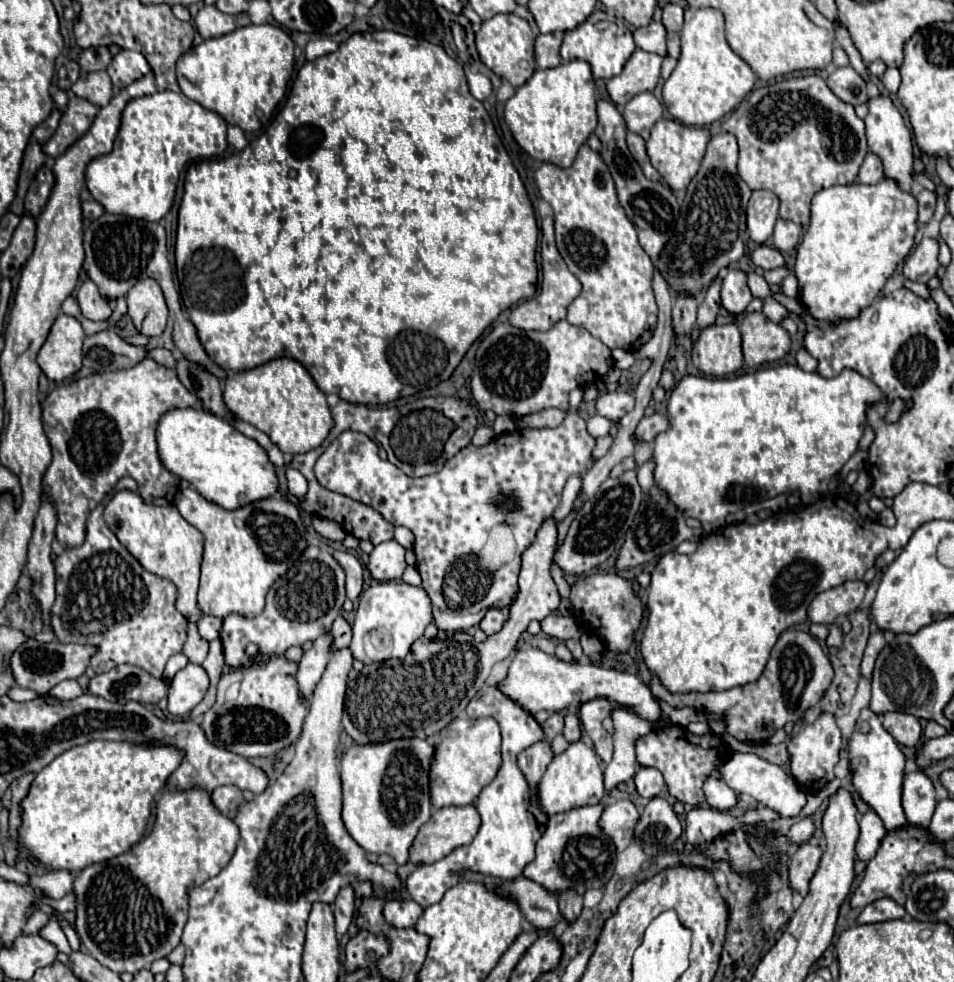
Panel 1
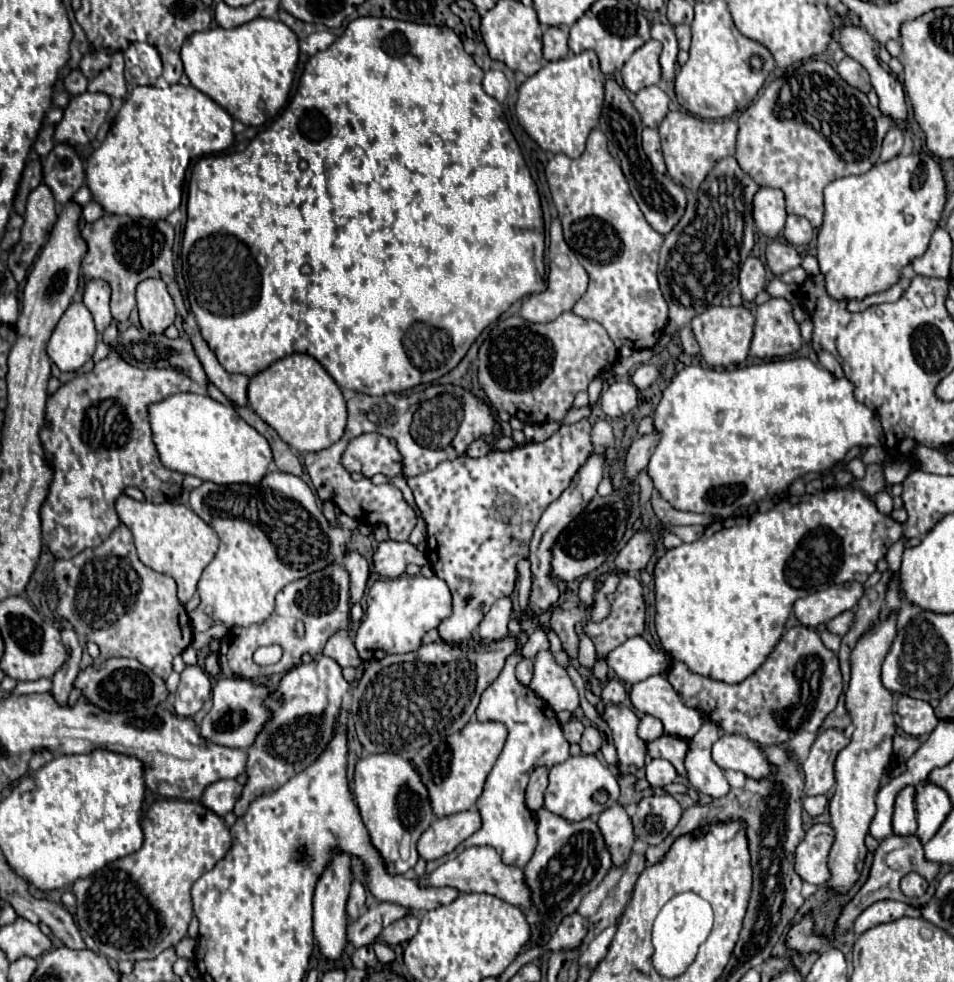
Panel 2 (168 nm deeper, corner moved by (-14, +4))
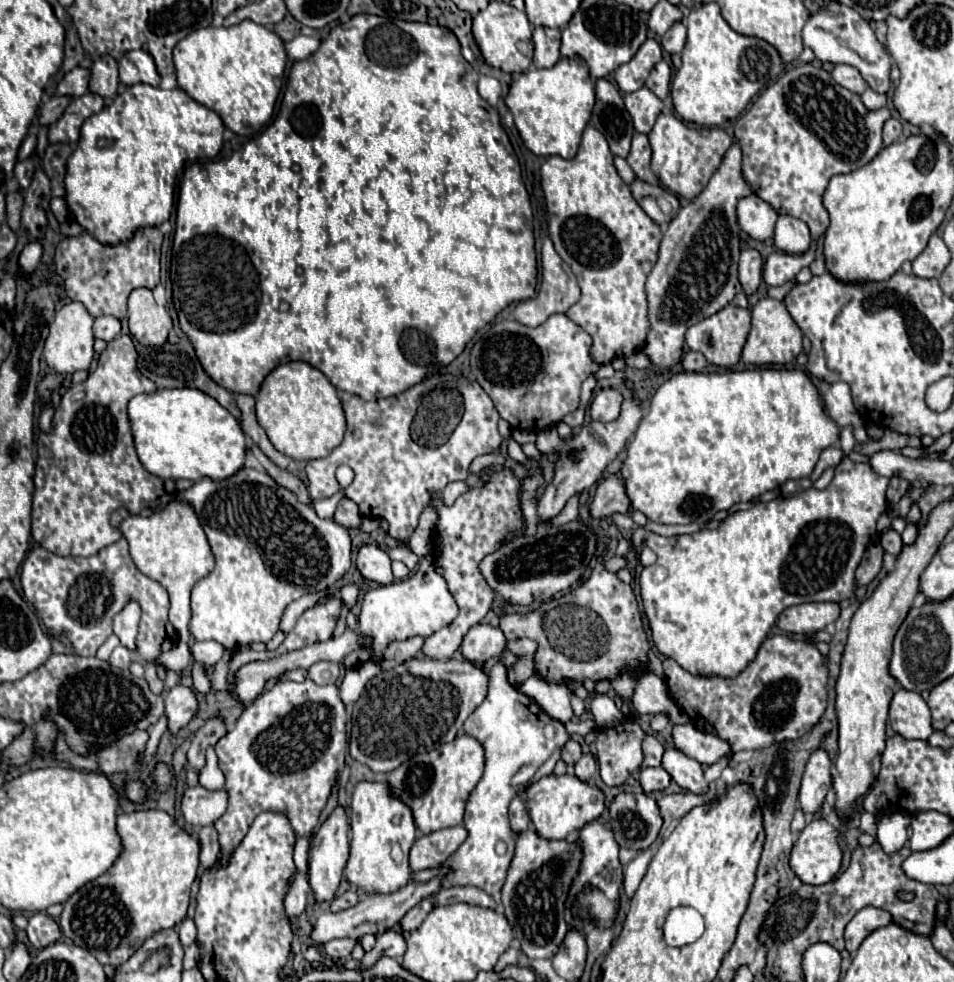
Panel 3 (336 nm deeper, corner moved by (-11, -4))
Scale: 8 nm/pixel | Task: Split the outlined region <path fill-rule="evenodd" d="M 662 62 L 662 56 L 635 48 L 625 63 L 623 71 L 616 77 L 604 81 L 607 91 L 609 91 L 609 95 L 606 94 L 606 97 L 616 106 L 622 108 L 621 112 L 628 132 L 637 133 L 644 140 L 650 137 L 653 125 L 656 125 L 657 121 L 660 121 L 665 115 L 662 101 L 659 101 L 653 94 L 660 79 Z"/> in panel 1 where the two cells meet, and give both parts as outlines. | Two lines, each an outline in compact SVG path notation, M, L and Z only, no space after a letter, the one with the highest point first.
M635 48L623 71L604 81L609 91L609 95L606 94L607 99L623 108L635 95L653 92L660 79L662 62L662 56Z
M643 92L628 101L621 112L628 132L637 133L647 140L653 125L664 117L665 108L653 92Z

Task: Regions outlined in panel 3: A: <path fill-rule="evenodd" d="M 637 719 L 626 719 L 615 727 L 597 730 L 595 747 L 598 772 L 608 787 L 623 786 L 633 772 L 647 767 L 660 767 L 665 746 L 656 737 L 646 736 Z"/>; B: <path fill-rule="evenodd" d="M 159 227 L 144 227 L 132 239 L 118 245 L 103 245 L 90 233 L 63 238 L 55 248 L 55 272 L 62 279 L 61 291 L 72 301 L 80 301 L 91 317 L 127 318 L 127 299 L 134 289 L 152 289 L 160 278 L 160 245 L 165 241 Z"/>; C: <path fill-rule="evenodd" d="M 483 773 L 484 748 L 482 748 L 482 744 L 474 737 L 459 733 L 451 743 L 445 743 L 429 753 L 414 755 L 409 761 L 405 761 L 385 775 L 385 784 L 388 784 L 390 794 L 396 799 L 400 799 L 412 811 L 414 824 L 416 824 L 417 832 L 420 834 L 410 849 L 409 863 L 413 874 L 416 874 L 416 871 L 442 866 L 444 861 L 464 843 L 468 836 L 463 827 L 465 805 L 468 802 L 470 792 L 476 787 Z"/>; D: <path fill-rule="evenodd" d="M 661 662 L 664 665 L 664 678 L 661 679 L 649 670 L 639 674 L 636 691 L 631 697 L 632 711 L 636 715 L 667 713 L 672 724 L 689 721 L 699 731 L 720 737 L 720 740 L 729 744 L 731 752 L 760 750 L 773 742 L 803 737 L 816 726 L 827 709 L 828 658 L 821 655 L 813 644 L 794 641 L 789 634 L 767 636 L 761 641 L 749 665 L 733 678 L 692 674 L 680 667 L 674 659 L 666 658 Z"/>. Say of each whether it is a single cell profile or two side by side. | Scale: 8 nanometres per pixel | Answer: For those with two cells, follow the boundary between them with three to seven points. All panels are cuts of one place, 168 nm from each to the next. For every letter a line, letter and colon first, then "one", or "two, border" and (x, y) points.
A: two, border (645, 735), (641, 743), (642, 759), (640, 766), (642, 768)
B: one
C: two, border (462, 824), (439, 828), (427, 834), (420, 834)
D: two, border (664, 677), (665, 685), (672, 700), (686, 720)

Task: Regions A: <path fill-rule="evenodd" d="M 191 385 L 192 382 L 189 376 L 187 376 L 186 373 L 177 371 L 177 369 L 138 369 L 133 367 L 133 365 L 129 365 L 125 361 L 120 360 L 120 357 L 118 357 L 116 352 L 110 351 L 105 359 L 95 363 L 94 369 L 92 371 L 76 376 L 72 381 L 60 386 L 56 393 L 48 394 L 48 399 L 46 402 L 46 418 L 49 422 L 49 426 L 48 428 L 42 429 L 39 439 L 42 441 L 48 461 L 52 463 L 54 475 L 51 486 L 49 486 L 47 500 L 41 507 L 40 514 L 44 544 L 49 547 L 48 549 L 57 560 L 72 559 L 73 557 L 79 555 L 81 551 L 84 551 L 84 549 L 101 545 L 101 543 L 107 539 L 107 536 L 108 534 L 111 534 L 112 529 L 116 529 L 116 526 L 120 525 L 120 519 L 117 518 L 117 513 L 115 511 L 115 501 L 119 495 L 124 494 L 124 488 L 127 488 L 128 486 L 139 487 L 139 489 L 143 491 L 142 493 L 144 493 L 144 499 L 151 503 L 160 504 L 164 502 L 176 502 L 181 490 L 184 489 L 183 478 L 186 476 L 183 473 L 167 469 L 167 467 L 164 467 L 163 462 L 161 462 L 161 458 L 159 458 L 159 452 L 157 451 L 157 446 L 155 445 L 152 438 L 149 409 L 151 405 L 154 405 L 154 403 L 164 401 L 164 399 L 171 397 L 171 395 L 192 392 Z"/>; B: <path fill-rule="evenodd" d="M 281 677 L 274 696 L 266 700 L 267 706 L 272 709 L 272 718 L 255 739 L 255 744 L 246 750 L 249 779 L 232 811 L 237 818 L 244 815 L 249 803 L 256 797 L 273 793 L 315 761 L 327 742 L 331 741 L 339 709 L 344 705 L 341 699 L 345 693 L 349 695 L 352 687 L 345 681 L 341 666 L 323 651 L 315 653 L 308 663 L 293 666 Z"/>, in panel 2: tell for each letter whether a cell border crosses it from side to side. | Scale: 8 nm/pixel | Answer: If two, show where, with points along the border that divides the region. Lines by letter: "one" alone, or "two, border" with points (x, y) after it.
A: one
B: one

